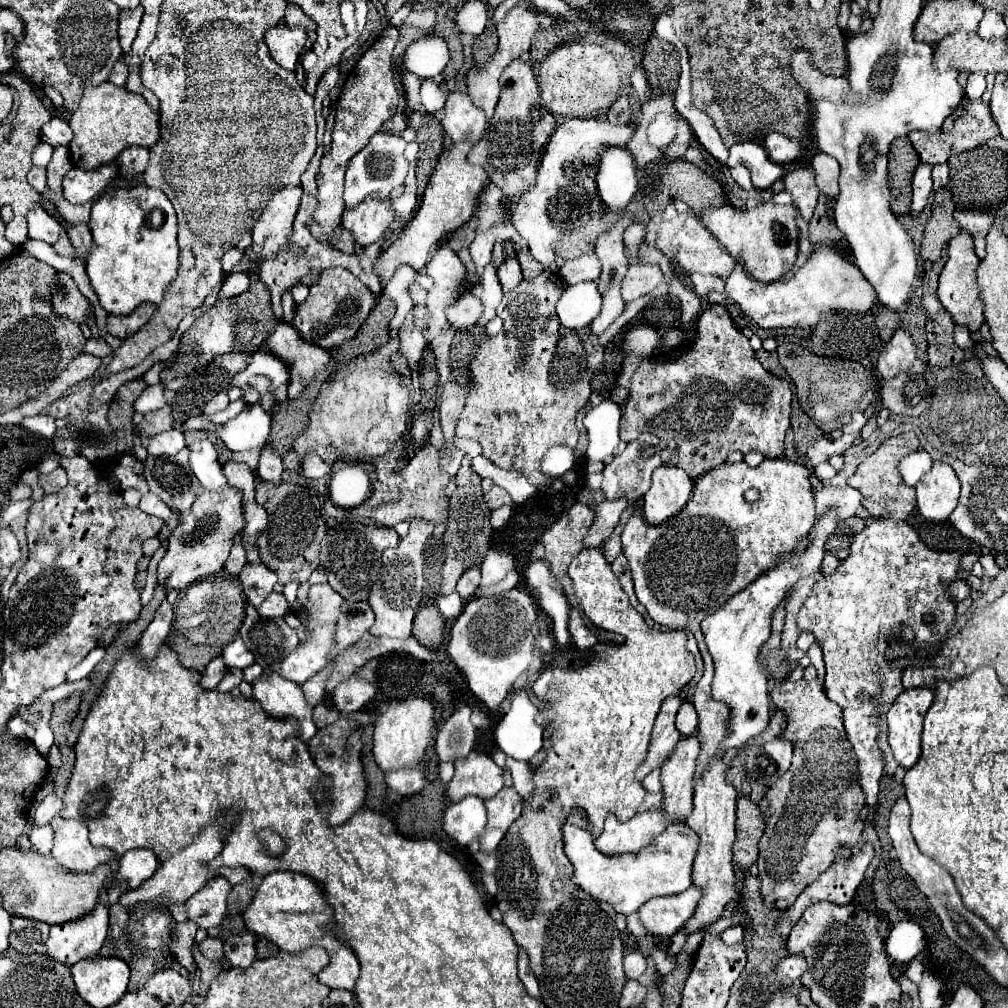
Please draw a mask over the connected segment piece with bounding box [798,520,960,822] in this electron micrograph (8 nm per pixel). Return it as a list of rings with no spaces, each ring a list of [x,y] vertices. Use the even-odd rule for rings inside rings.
[[[874,520],[870,522],[860,534],[854,536],[852,544],[850,544],[850,554],[848,558],[840,564],[840,568],[836,570],[836,574],[832,578],[822,578],[816,582],[812,594],[808,596],[808,600],[804,602],[800,614],[798,614],[798,626],[800,630],[810,630],[818,644],[822,646],[824,652],[824,662],[826,662],[826,678],[824,678],[824,688],[826,688],[826,696],[830,700],[834,700],[836,704],[840,704],[842,712],[844,712],[844,728],[848,734],[848,742],[854,748],[856,760],[858,760],[858,768],[860,768],[860,786],[866,794],[866,806],[870,808],[870,822],[874,822],[876,818],[876,810],[878,810],[878,782],[882,778],[882,770],[884,770],[884,760],[882,760],[882,752],[878,748],[878,734],[880,734],[880,724],[882,720],[874,718],[874,696],[882,700],[882,706],[878,708],[880,714],[888,712],[888,708],[892,706],[892,702],[896,700],[896,696],[904,690],[900,676],[902,670],[910,664],[918,664],[920,660],[924,660],[930,647],[939,646],[948,633],[950,624],[956,618],[954,612],[954,602],[946,596],[946,588],[950,582],[954,582],[954,576],[958,572],[958,562],[960,562],[960,554],[958,552],[950,552],[950,554],[942,554],[936,552],[932,548],[928,548],[918,532],[908,524],[908,522],[896,522],[896,520]],[[930,614],[934,620],[932,624],[924,622],[924,616]],[[902,638],[904,642],[910,642],[914,646],[915,651],[912,656],[904,656],[896,658],[892,666],[886,664],[886,648],[892,640]],[[860,692],[868,694],[872,700],[870,702],[862,702]]]

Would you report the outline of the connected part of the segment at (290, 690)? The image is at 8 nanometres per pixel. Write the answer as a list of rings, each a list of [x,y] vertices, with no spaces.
[[[276,660],[268,668],[268,680],[254,682],[254,700],[260,702],[266,714],[272,718],[294,718],[298,722],[296,736],[302,738],[302,742],[308,742],[316,734],[316,726],[312,722],[312,708],[306,704],[302,688],[278,674],[278,664],[280,660]]]

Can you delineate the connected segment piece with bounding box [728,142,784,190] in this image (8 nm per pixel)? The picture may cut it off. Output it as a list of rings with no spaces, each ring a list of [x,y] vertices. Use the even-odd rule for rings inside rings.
[[[740,142],[730,148],[728,166],[736,166],[736,164],[744,164],[750,170],[754,188],[766,190],[784,176],[782,166],[774,164],[770,156],[766,156],[766,150],[754,142]]]

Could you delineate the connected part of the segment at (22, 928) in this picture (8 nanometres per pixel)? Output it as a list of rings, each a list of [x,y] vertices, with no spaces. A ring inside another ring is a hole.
[[[12,918],[12,932],[10,932],[10,946],[22,954],[46,952],[44,942],[48,940],[50,926],[30,918]]]

